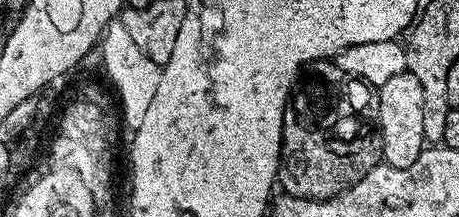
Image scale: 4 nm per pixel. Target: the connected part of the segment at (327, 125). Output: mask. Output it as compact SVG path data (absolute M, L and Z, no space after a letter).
M334 60L312 61L298 74L297 83L294 86L291 100L287 106L283 108L283 152L281 154L281 164L277 174L277 181L280 186L289 186L290 192L296 197L308 197L314 201L328 201L331 197L336 197L345 192L349 187L358 184L361 179L365 179L365 175L372 167L380 164L383 155L383 140L379 134L379 103L377 93L372 86L366 85L364 81L359 81L356 77L345 75L345 71L341 71L335 66Z

